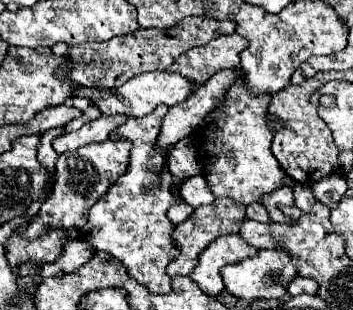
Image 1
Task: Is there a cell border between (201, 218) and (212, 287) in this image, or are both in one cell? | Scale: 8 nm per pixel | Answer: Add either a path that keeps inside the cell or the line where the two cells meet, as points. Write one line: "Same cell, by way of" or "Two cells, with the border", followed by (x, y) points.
Two cells, with the border (190, 276), (194, 267), (198, 264), (200, 253), (212, 241), (224, 235), (239, 234)

